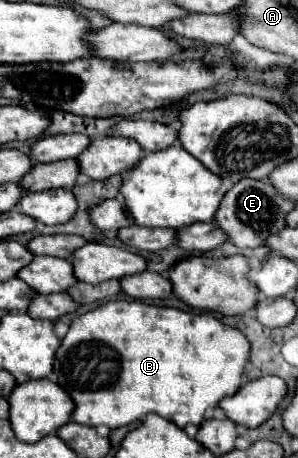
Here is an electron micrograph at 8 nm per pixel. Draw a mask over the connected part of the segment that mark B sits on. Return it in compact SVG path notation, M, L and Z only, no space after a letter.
M113 300L107 302L95 310L89 310L81 316L77 316L71 326L67 336L61 340L61 346L55 354L55 364L53 364L53 372L57 374L57 384L71 396L71 400L75 402L75 410L71 414L73 422L77 424L85 424L85 426L109 426L109 428L119 428L125 424L131 424L135 420L145 418L147 414L155 412L159 416L163 416L165 420L171 420L173 424L177 424L179 428L185 428L187 424L195 424L199 426L205 418L205 410L207 408L215 408L219 404L221 398L231 396L231 392L237 392L241 386L241 374L245 370L245 364L249 360L249 342L247 338L231 326L225 326L223 322L219 322L217 318L213 318L211 314L191 314L191 312L183 312L177 308L163 308L163 306L151 306L139 300Z

